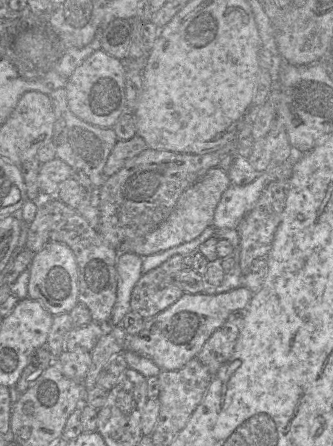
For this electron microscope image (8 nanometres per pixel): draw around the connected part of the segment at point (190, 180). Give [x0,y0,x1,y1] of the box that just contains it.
[98,133,240,249]

